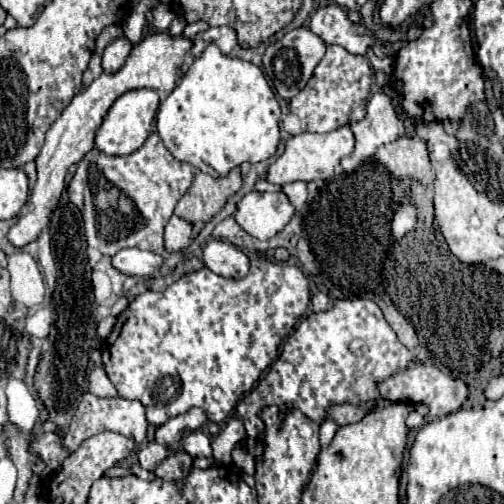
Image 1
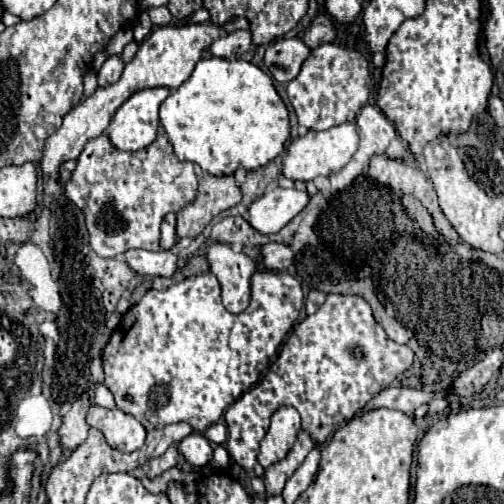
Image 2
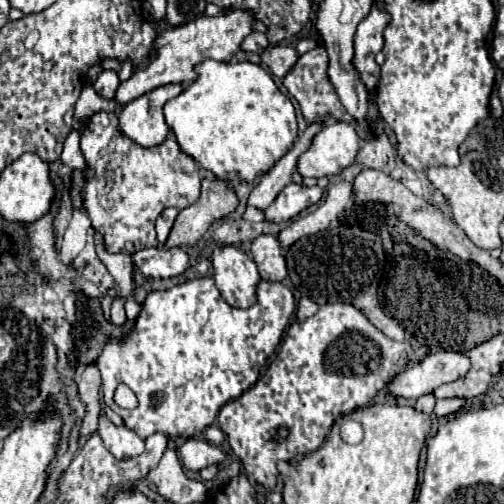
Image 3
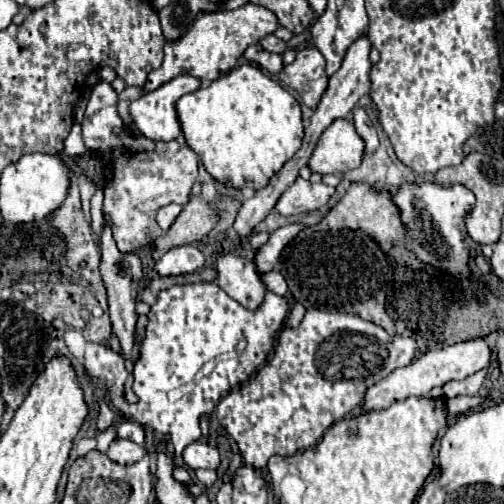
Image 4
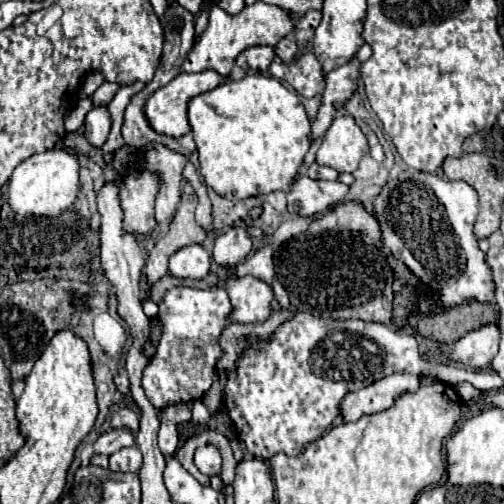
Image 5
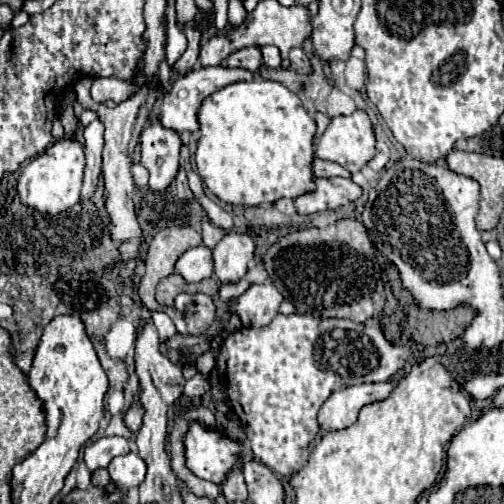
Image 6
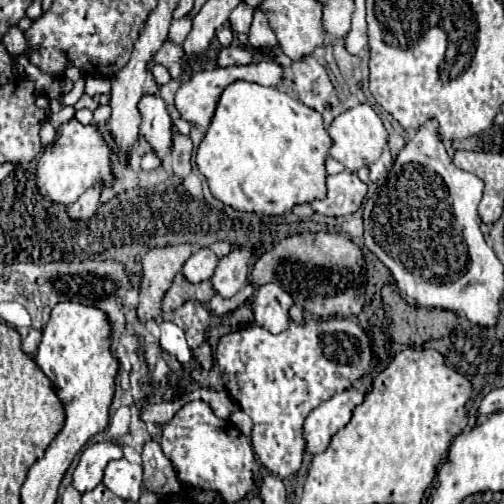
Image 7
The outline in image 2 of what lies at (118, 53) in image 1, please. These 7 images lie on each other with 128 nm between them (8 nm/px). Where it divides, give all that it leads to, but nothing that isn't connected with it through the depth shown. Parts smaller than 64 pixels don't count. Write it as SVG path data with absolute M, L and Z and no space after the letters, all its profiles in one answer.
M114 54L114 56L106 58L106 62L102 64L102 68L98 70L98 84L106 86L112 80L118 80L122 70L124 70L124 60L122 60L120 54Z

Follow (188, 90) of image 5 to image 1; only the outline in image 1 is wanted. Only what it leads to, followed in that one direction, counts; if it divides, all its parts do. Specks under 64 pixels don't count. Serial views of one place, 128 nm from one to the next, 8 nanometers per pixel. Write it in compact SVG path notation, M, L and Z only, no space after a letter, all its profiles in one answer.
M142 88L142 90L124 92L122 96L116 98L116 102L110 106L108 114L104 116L104 120L96 132L96 138L94 138L94 146L108 156L128 156L128 154L136 152L150 134L150 122L152 122L152 116L154 116L158 104L160 104L160 96L154 90Z

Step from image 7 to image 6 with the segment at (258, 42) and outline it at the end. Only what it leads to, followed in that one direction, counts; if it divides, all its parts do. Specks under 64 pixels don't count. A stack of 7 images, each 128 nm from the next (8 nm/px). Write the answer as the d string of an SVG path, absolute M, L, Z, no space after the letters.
M262 46L262 56L264 56L264 64L268 68L280 68L280 52L276 46Z

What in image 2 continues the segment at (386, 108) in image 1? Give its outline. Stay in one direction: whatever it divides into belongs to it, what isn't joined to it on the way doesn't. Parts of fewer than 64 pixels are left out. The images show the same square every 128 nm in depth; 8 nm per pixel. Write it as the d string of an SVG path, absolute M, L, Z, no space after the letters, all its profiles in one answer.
M366 104L360 110L360 116L356 118L358 134L360 134L360 146L352 160L338 172L330 176L332 190L344 190L356 176L362 174L364 166L374 154L384 154L388 144L396 138L394 124L384 116L384 112L376 104Z

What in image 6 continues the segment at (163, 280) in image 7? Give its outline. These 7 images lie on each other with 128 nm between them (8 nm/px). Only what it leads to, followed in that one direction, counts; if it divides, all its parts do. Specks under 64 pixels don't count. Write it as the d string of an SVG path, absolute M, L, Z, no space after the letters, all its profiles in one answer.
M174 224L172 228L164 228L154 236L144 260L146 272L138 288L138 296L148 310L160 308L154 300L156 284L174 272L174 264L180 254L184 254L188 248L198 246L200 242L202 236L190 224Z

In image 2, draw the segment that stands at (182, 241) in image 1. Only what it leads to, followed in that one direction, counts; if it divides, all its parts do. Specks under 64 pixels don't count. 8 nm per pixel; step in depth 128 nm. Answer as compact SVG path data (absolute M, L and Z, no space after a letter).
M166 214L162 222L162 236L160 236L160 246L162 250L170 250L178 242L176 236L176 214Z

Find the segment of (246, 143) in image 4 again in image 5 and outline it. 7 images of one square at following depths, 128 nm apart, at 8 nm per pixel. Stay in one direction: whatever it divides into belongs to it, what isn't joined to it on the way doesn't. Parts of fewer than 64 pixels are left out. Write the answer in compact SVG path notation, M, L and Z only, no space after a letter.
M248 72L242 80L228 78L214 90L194 96L188 102L188 122L198 150L200 174L204 176L210 188L230 200L242 200L274 190L286 192L294 182L294 174L302 166L302 160L310 148L310 120L304 112L298 94L286 88L280 80L272 76L268 78L260 72Z

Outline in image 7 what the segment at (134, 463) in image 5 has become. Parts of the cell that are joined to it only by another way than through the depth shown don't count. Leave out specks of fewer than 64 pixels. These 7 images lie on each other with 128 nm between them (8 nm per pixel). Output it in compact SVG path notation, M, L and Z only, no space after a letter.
M126 458L112 460L104 472L104 486L122 500L138 500L142 488L142 466Z

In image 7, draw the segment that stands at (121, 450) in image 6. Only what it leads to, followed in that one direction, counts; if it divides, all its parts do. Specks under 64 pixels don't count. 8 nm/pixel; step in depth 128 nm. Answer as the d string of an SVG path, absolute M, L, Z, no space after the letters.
M96 442L90 444L74 470L74 486L84 494L92 490L98 482L102 482L104 468L110 460L122 458L122 446L118 442Z

